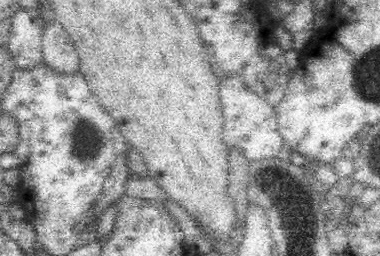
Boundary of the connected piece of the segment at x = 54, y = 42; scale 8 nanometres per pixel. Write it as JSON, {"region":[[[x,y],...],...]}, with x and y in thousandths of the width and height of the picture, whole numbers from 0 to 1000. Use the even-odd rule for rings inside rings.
{"region":[[[132,66],[116,109],[111,199],[121,250],[158,293],[208,293],[205,203],[176,121],[153,82]]]}

